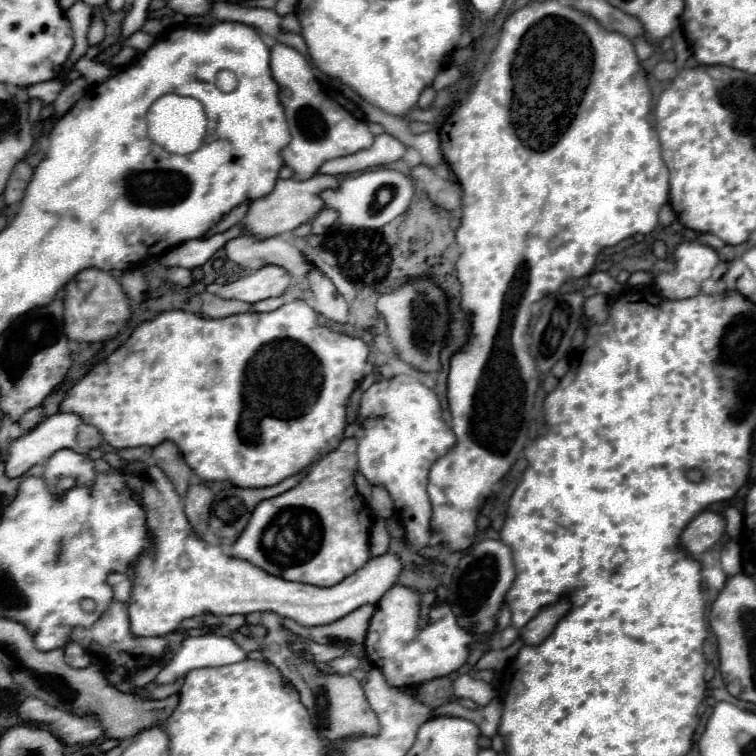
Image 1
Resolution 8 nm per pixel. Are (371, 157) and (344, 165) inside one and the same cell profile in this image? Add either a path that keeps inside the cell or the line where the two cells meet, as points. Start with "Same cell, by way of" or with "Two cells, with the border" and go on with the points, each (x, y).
Same cell, by way of (358, 165)

